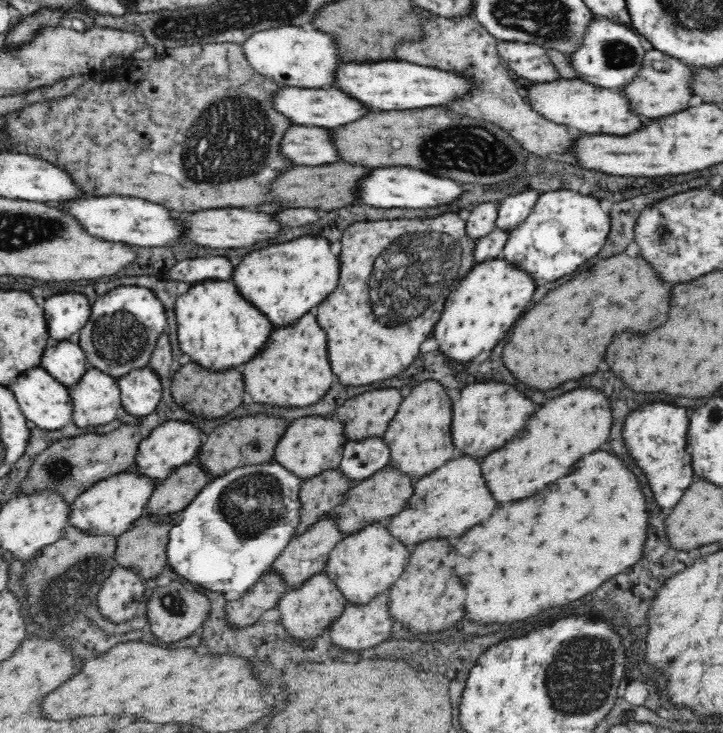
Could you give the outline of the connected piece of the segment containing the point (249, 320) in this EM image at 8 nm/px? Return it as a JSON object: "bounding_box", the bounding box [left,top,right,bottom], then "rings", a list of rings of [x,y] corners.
{"bounding_box":[176,280,272,372],"rings":[[[232,280],[194,282],[176,302],[176,320],[180,350],[210,371],[226,372],[248,362],[272,332],[268,318],[240,296]]]}

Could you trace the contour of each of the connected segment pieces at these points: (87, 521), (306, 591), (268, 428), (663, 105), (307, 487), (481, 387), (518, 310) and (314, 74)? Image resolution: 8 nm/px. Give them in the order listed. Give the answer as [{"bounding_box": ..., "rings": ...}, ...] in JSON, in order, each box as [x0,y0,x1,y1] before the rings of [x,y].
[{"bounding_box":[68,468,158,537],"rings":[[[134,468],[98,481],[72,502],[68,525],[85,530],[90,534],[119,537],[133,527],[137,518],[144,516],[144,510],[148,508],[148,501],[156,486],[158,486],[156,480],[140,474]]]},{"bounding_box":[277,571,349,638],"rings":[[[325,571],[312,575],[302,582],[298,588],[290,588],[278,601],[277,608],[281,612],[281,622],[294,638],[314,638],[327,635],[328,628],[344,612],[349,600],[330,580]]]},{"bounding_box":[197,413,290,478],"rings":[[[256,413],[235,417],[206,435],[197,460],[214,478],[231,471],[236,466],[270,463],[278,441],[286,434],[290,422],[282,416]]]},{"bounding_box":[620,46,693,118],"rings":[[[647,46],[640,70],[636,71],[638,74],[630,78],[628,84],[620,89],[620,93],[630,102],[630,108],[636,110],[634,113],[642,114],[646,118],[660,118],[688,108],[688,100],[693,95],[688,85],[692,82],[692,71],[688,64]]]},{"bounding_box":[295,468,354,534],"rings":[[[332,468],[303,480],[299,501],[302,503],[301,521],[295,534],[302,534],[308,526],[327,518],[336,506],[339,506],[347,490],[354,484],[351,478],[344,476],[337,468]]]},{"bounding_box":[452,382,534,456],"rings":[[[476,382],[462,390],[460,398],[454,402],[452,418],[452,440],[468,456],[488,456],[490,452],[502,448],[508,440],[524,428],[526,420],[534,414],[534,404],[528,398],[522,398],[514,388],[504,386],[502,382]]]},{"bounding_box":[434,256,536,362],"rings":[[[503,256],[476,263],[460,286],[446,298],[442,318],[434,330],[440,350],[458,362],[470,362],[478,354],[492,350],[488,346],[496,346],[496,342],[500,342],[524,314],[534,290],[536,282],[524,270],[504,260]]]},{"bounding_box":[240,26,342,88],"rings":[[[282,26],[256,31],[240,42],[240,49],[257,73],[270,78],[278,86],[329,88],[334,82],[334,70],[342,61],[336,53],[334,37],[308,26]]]}]

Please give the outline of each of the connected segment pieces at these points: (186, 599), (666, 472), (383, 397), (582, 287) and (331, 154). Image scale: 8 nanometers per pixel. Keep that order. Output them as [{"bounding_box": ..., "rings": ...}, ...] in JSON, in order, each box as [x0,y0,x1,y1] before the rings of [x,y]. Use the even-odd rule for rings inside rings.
[{"bounding_box":[145,580,212,642],"rings":[[[176,580],[168,585],[158,585],[145,606],[152,634],[162,642],[178,642],[182,638],[188,638],[200,628],[200,624],[208,618],[212,610],[210,608],[212,602],[206,598],[206,595],[198,590],[186,588],[184,584]]]},{"bounding_box":[624,402,692,508],"rings":[[[654,402],[644,404],[634,410],[624,424],[624,442],[630,456],[636,460],[638,468],[642,468],[648,484],[654,492],[656,504],[662,508],[672,508],[678,504],[682,494],[692,482],[692,460],[686,452],[686,432],[688,432],[688,416],[686,408]]]},{"bounding_box":[336,388,405,440],"rings":[[[388,388],[362,392],[347,400],[344,406],[338,407],[336,411],[343,424],[344,435],[348,440],[383,438],[404,395],[405,392],[398,392],[396,388]]]},{"bounding_box":[504,252,670,390],"rings":[[[622,252],[596,262],[590,270],[550,290],[534,304],[512,328],[510,344],[504,346],[504,364],[520,382],[550,390],[566,380],[594,372],[616,332],[650,332],[668,320],[668,310],[670,288],[642,256]],[[562,346],[578,346],[580,354],[576,356],[576,348],[574,354],[568,354],[568,348]]]},{"bounding_box":[280,126,338,166],"rings":[[[288,126],[288,128],[290,130],[286,130],[284,138],[280,140],[282,156],[292,160],[296,166],[320,166],[338,160],[328,130],[308,126]]]}]

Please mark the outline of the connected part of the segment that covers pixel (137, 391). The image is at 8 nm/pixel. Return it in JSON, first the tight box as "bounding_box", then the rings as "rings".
{"bounding_box":[117,366,162,416],"rings":[[[150,366],[133,369],[129,374],[119,377],[117,384],[121,390],[123,412],[132,416],[152,414],[162,400],[160,376]]]}

